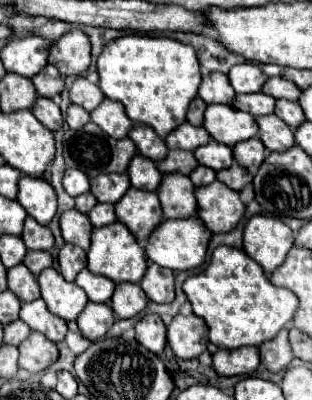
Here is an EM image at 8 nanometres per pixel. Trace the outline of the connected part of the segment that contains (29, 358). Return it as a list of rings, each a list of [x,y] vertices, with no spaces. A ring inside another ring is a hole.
[[[31,332],[29,338],[23,340],[23,344],[19,346],[19,352],[19,366],[29,372],[43,372],[59,358],[57,344],[47,340],[39,332]]]

